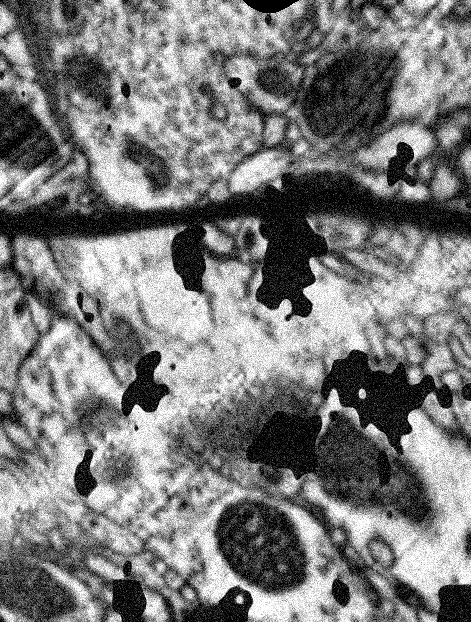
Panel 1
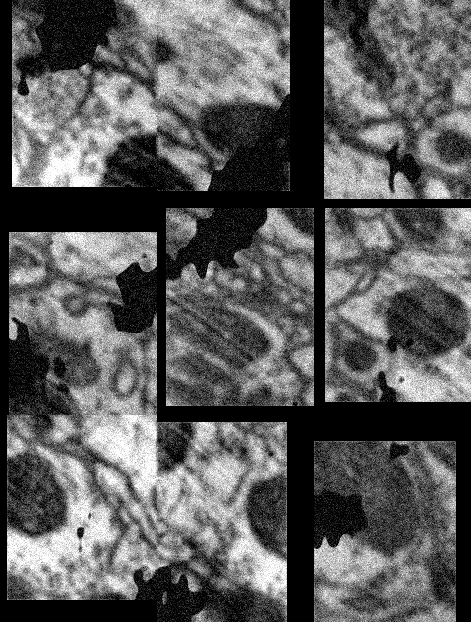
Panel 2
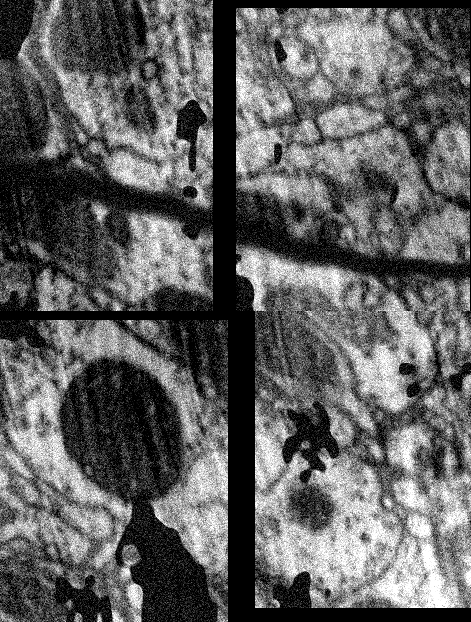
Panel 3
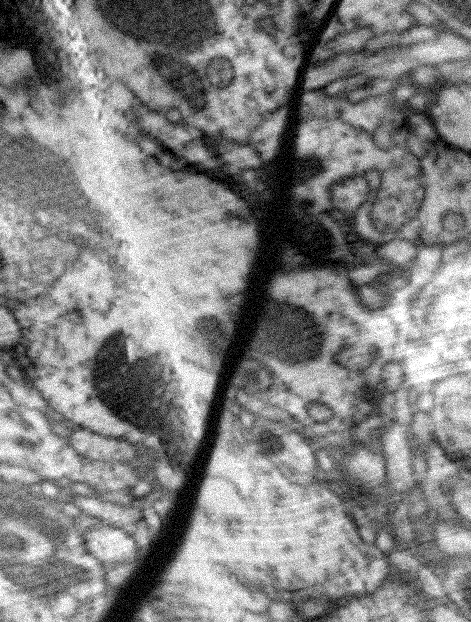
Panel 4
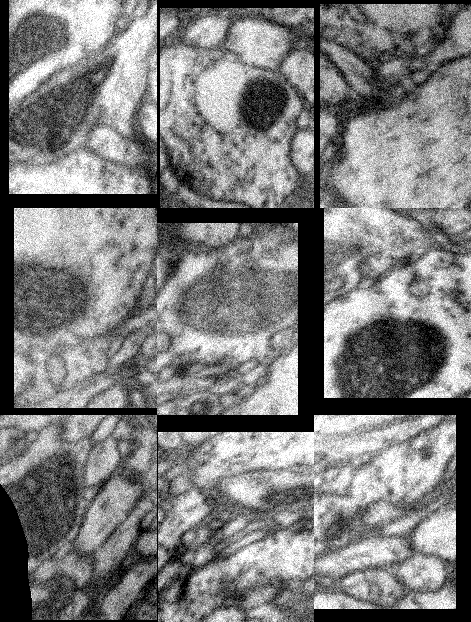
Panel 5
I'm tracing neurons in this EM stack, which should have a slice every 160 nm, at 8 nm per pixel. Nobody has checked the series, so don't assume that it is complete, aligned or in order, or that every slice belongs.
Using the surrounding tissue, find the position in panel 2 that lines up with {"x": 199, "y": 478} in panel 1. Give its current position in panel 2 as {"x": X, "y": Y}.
{"x": 229, "y": 451}

